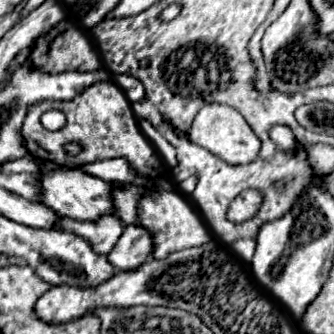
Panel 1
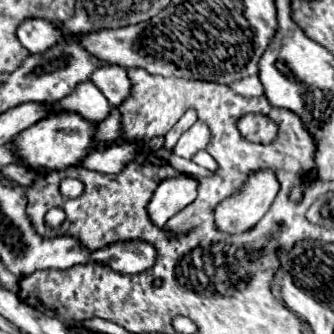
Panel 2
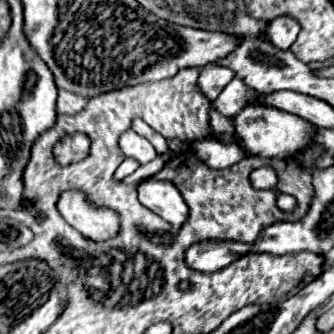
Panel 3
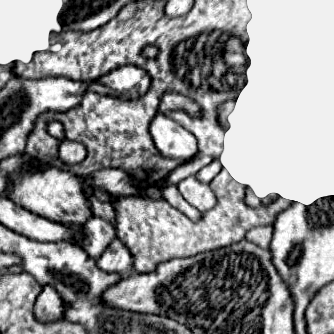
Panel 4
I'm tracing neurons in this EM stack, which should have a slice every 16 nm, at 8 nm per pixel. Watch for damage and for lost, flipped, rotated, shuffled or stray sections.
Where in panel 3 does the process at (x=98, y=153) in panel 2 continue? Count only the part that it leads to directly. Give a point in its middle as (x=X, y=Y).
(x=216, y=155)

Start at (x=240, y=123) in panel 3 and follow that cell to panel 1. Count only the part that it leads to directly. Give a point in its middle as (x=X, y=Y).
(x=72, y=192)

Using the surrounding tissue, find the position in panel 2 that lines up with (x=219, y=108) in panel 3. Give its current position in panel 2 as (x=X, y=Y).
(x=107, y=114)

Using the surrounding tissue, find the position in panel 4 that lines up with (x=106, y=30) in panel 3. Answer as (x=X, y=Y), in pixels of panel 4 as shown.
(x=219, y=303)

